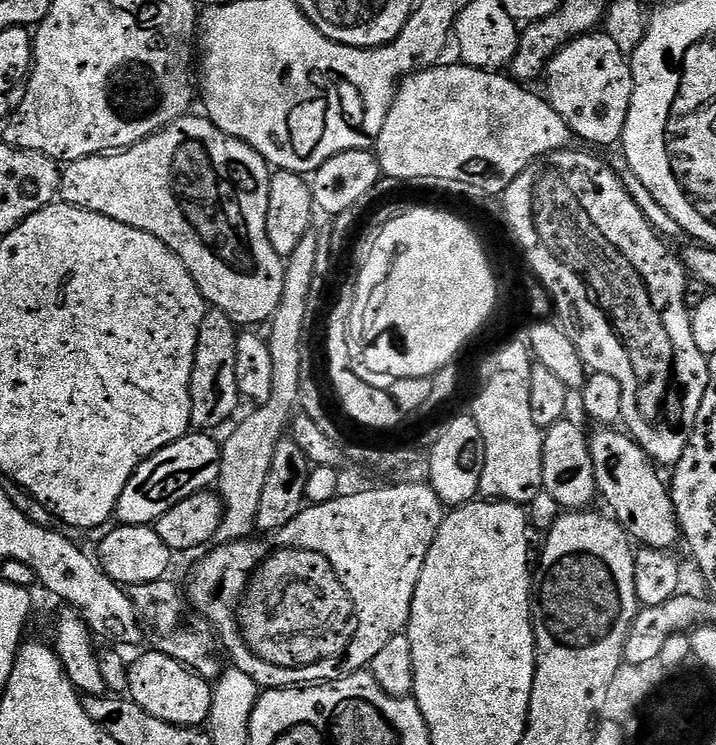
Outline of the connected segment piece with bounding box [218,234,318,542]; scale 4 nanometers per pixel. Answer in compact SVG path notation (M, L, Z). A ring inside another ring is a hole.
M309 234L302 238L302 242L298 242L298 250L286 257L282 302L278 302L278 310L272 316L273 334L268 341L270 359L274 361L270 399L253 407L253 412L222 440L218 495L224 503L224 517L219 534L219 539L224 542L247 540L257 531L258 506L262 490L265 489L267 474L270 472L274 450L299 405L302 358L306 354L304 331L309 327L306 322L306 304L310 286L314 281L317 253L316 237Z

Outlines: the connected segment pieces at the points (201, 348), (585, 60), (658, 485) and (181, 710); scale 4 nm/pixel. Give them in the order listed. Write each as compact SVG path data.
M205 311L202 326L198 330L198 346L194 350L194 366L190 378L190 410L192 411L192 428L196 430L216 430L220 428L236 412L236 407L242 404L238 390L238 374L234 374L234 365L238 363L238 346L236 338L238 326L224 312Z
M593 30L585 32L583 36L577 36L575 40L571 40L565 48L560 48L556 52L556 56L549 62L546 69L546 80L548 76L548 92L546 91L546 99L552 105L554 110L558 110L558 114L566 122L566 126L572 131L573 137L585 140L585 145L596 146L592 144L616 144L619 145L624 139L624 127L626 126L626 114L630 110L630 98L632 97L632 66L629 57L622 50L618 50L618 42L614 42L614 38L610 38L608 33L603 30Z
M600 430L597 436L590 440L590 454L594 462L594 478L597 493L608 503L607 511L624 527L633 541L639 542L645 548L675 549L675 544L681 543L680 523L676 521L676 511L672 505L672 493L669 485L659 476L657 465L648 459L639 444L628 435L627 431Z
M155 650L142 653L136 661L128 664L127 695L135 704L142 706L146 714L167 724L177 724L183 728L207 725L212 690L213 685L202 679L197 672L191 672L174 658Z

